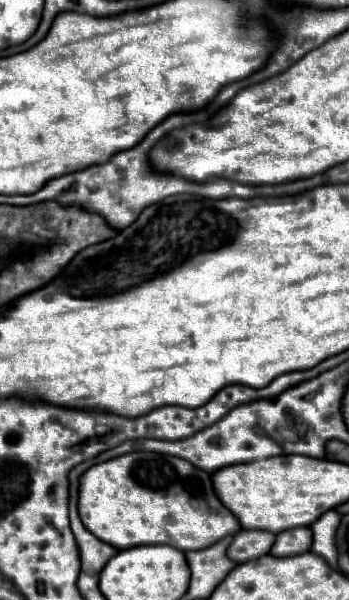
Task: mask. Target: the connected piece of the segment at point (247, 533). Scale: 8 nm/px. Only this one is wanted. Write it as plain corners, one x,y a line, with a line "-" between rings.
240,530
230,548
228,548
228,558
236,564
260,558
270,552
274,544
274,534
266,530

